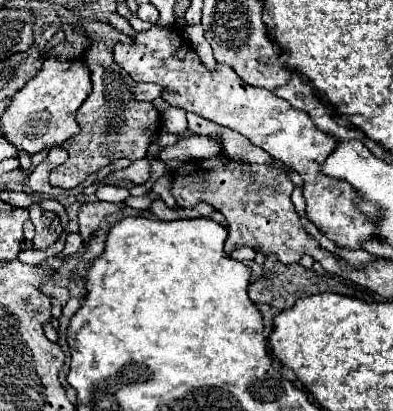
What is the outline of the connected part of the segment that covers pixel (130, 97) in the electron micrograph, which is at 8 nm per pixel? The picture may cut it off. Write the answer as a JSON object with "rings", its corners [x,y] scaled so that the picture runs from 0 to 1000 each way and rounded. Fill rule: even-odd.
{"rings":[[[209,46],[204,66],[229,90],[229,114],[219,119],[214,139],[234,178],[239,217],[193,275],[204,324],[158,348],[158,358],[173,367],[173,387],[127,421],[127,445],[153,460],[198,455],[229,421],[254,416],[260,406],[290,397],[305,382],[321,382],[331,392],[372,382],[387,338],[407,324],[412,309],[407,270],[397,270],[387,251],[341,241],[346,197],[336,197],[321,173],[310,173],[310,163],[290,148],[290,109],[331,105],[336,95],[295,75],[285,61],[239,46]]]}

